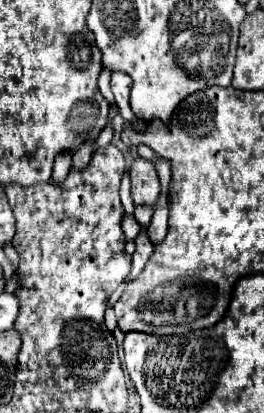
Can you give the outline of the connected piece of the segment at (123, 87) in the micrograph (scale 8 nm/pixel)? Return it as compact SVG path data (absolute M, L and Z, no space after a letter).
M113 72L111 74L111 90L113 90L113 96L115 96L115 102L121 110L121 116L125 120L133 120L133 112L129 108L129 88L131 88L131 78L125 76L123 72Z

